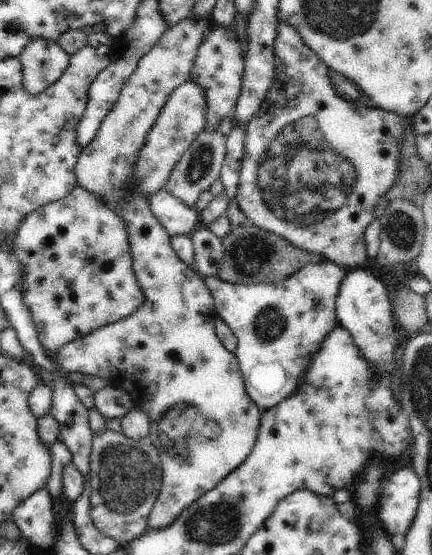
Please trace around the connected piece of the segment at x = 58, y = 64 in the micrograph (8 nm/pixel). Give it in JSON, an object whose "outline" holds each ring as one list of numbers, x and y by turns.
{"outline":[[31,39,18,56,24,91,31,96,46,91,60,79,70,58,54,40]]}

